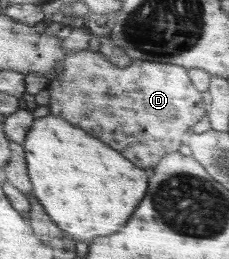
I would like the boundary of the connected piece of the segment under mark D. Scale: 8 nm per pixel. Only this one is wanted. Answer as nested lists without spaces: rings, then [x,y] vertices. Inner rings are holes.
[[[84,49],[67,55],[66,66],[61,79],[55,79],[49,86],[52,98],[49,107],[57,116],[87,128],[93,136],[107,140],[113,148],[119,148],[129,160],[135,160],[139,168],[157,168],[167,156],[179,152],[184,143],[189,142],[191,129],[203,118],[207,118],[207,108],[203,91],[191,78],[190,69],[166,62],[134,62],[129,68],[119,68],[107,55],[99,51]]]

